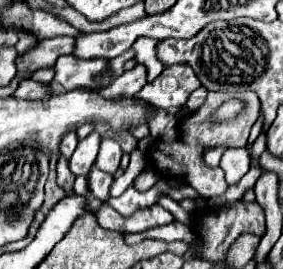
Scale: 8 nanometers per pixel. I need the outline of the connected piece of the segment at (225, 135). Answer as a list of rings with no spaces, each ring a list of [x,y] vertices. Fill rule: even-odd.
[[[210,91],[208,93],[208,99],[206,103],[196,111],[192,113],[188,119],[184,119],[180,123],[180,137],[178,141],[174,143],[164,143],[164,141],[156,141],[152,147],[150,147],[150,153],[148,153],[148,159],[154,163],[154,167],[168,175],[168,177],[182,177],[186,179],[194,189],[198,189],[198,193],[206,199],[210,197],[218,197],[218,195],[224,195],[226,189],[228,189],[228,183],[224,179],[224,171],[222,169],[210,169],[204,165],[202,161],[202,153],[204,153],[204,147],[214,147],[214,145],[227,145],[229,147],[245,147],[248,141],[248,135],[250,135],[250,129],[252,125],[256,123],[258,119],[258,113],[260,111],[260,99],[254,91],[244,91],[244,95],[230,95],[230,93],[224,93],[224,91]],[[230,97],[240,97],[246,101],[246,111],[240,113],[236,119],[232,121],[224,121],[224,123],[212,123],[210,121],[210,113],[226,99]]]

